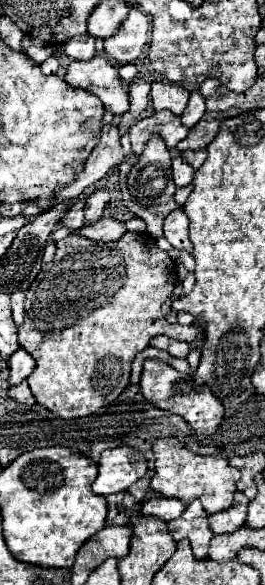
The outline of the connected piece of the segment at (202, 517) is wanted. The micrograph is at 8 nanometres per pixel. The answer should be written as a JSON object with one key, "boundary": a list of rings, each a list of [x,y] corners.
{"boundary":[[[192,501],[186,511],[168,523],[168,531],[172,533],[174,541],[188,539],[196,559],[208,559],[208,545],[214,533],[208,527],[208,513],[202,509],[202,503]]]}

